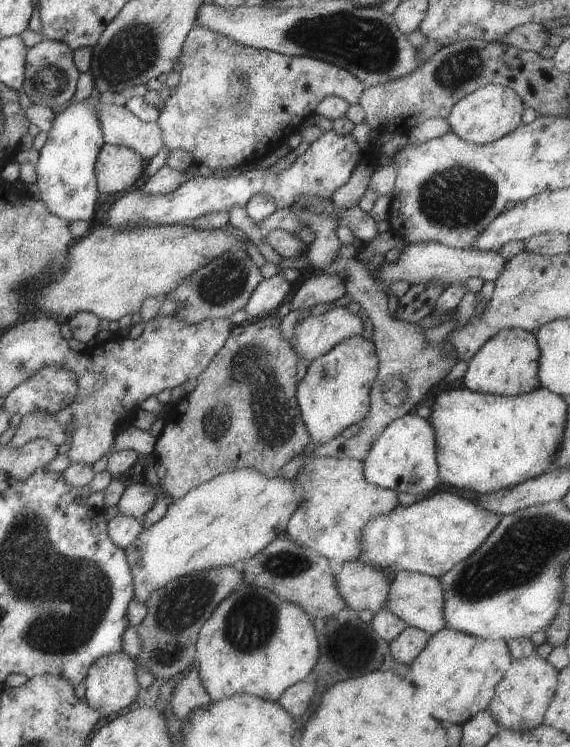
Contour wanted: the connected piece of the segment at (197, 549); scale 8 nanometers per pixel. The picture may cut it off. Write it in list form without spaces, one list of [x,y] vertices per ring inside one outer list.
[[[236,469],[230,472],[223,472],[221,475],[215,476],[212,480],[199,484],[196,488],[189,490],[185,497],[175,499],[174,502],[167,506],[165,516],[150,526],[144,529],[134,541],[128,545],[124,552],[126,553],[129,567],[132,573],[132,584],[134,587],[134,597],[141,603],[145,603],[150,595],[158,589],[166,586],[172,580],[189,575],[195,572],[207,571],[216,567],[225,567],[232,565],[240,565],[247,559],[252,558],[257,552],[260,552],[267,544],[270,544],[279,533],[285,533],[286,525],[288,524],[291,514],[297,509],[303,495],[303,490],[295,484],[293,478],[289,481],[282,477],[267,477],[254,469]]]

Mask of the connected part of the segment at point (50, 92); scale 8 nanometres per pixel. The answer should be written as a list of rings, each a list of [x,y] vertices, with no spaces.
[[[44,40],[36,46],[29,47],[22,90],[34,105],[49,106],[54,109],[74,96],[81,72],[73,59],[73,52],[71,46],[62,41]]]

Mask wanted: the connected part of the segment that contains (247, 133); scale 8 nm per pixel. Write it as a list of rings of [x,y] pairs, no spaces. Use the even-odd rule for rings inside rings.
[[[197,25],[188,33],[179,60],[184,68],[180,73],[178,90],[165,102],[157,120],[163,132],[163,144],[170,151],[179,148],[190,152],[196,166],[205,164],[214,171],[230,168],[242,170],[259,158],[266,158],[285,144],[291,134],[299,132],[302,122],[316,114],[315,108],[321,100],[327,96],[337,96],[355,105],[367,87],[347,70],[326,61],[245,47]]]

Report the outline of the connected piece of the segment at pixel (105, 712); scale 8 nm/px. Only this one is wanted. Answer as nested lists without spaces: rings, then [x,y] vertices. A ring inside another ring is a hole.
[[[118,651],[112,654],[107,654],[97,658],[88,669],[84,682],[86,692],[84,699],[88,706],[93,709],[98,709],[101,712],[102,718],[124,710],[136,698],[141,686],[136,678],[135,660],[124,651]]]

